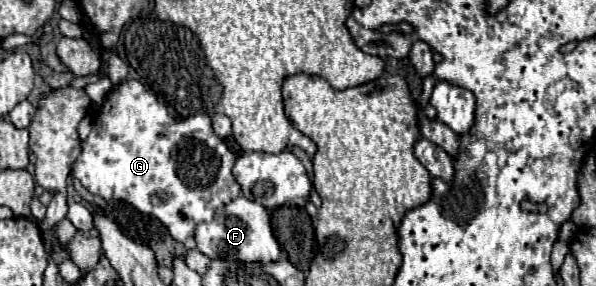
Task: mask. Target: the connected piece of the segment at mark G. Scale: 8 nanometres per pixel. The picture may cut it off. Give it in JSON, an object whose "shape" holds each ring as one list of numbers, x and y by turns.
{"shape":[[125,79,113,87,103,103,93,131,83,141,83,151,73,163,71,175,79,179,89,193,103,197,105,201,123,201,141,213,157,217,169,229,171,237,183,243,187,237,193,237,197,223,213,219,213,213,221,203,219,195,235,181,231,173,235,159,237,155,229,151,225,141,215,135,208,114,198,113,183,121,176,121,165,105,161,105,157,97,137,79]]}

